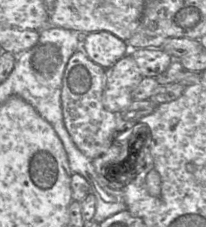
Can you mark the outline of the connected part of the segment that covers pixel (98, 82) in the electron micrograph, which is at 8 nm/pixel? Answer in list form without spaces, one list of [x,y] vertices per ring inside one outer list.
[[[80,50],[69,58],[62,76],[61,109],[64,126],[75,146],[90,160],[104,153],[114,135],[121,131],[117,114],[103,106],[105,69],[91,61]]]

